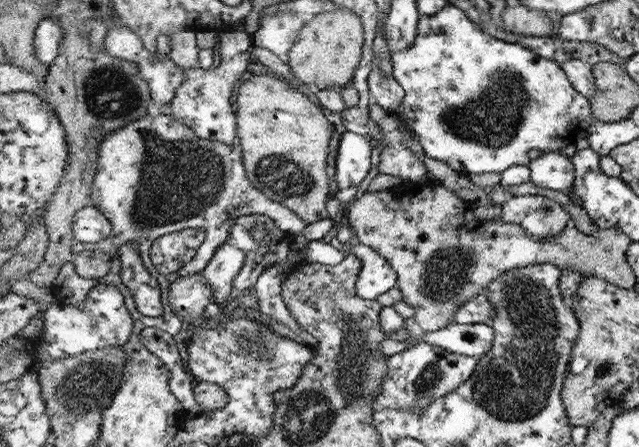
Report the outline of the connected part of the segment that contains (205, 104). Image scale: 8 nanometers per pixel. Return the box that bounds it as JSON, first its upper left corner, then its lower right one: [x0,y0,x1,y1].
[172,30,253,144]

